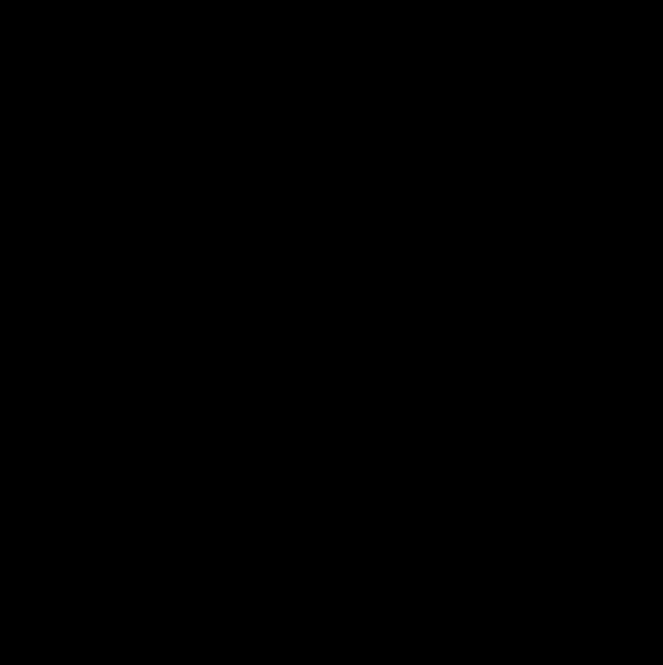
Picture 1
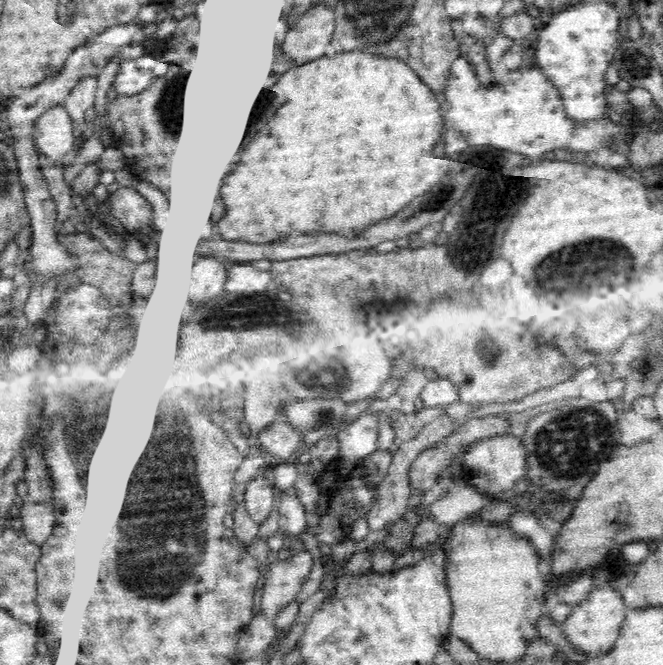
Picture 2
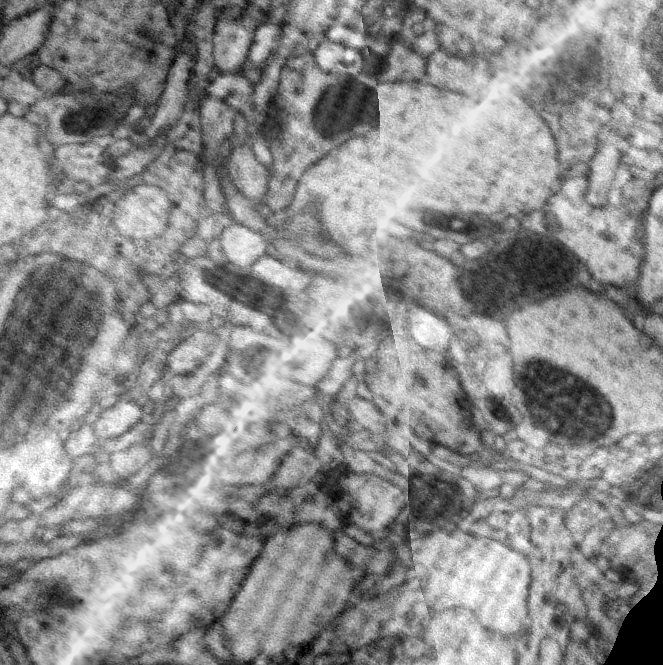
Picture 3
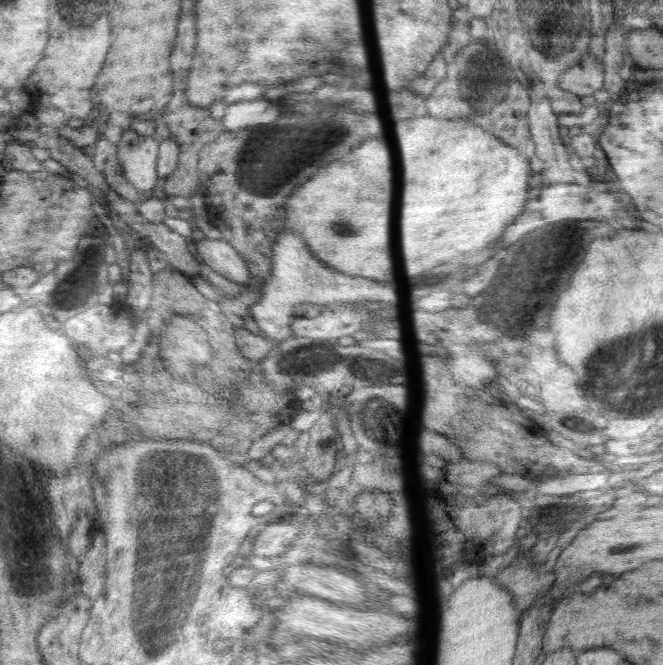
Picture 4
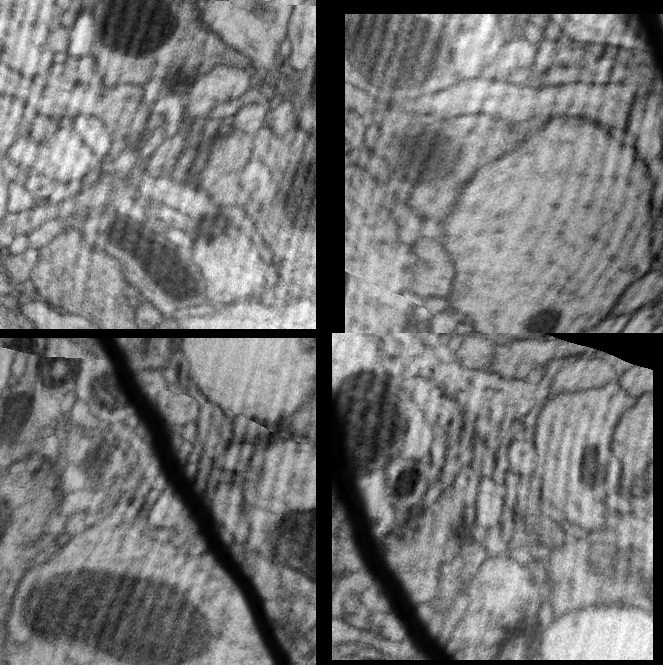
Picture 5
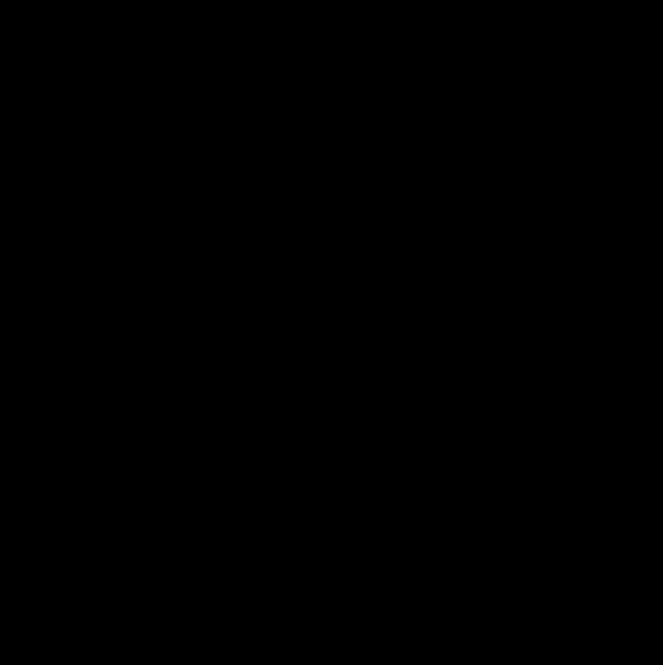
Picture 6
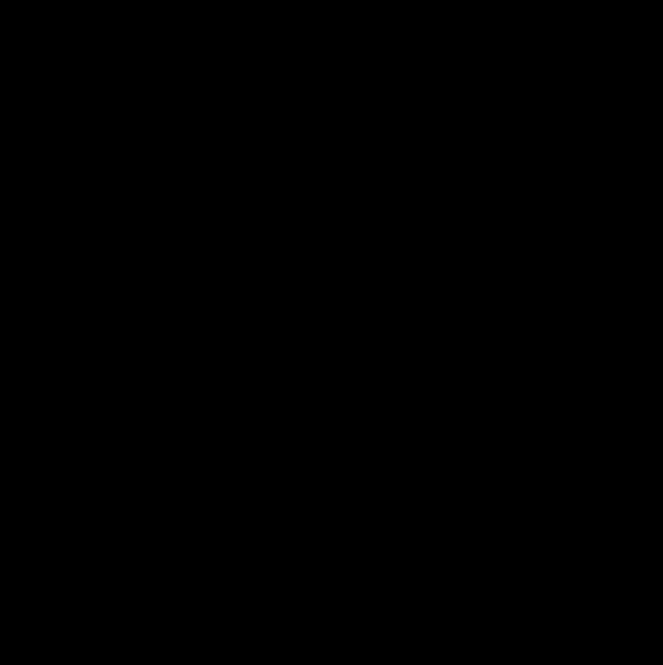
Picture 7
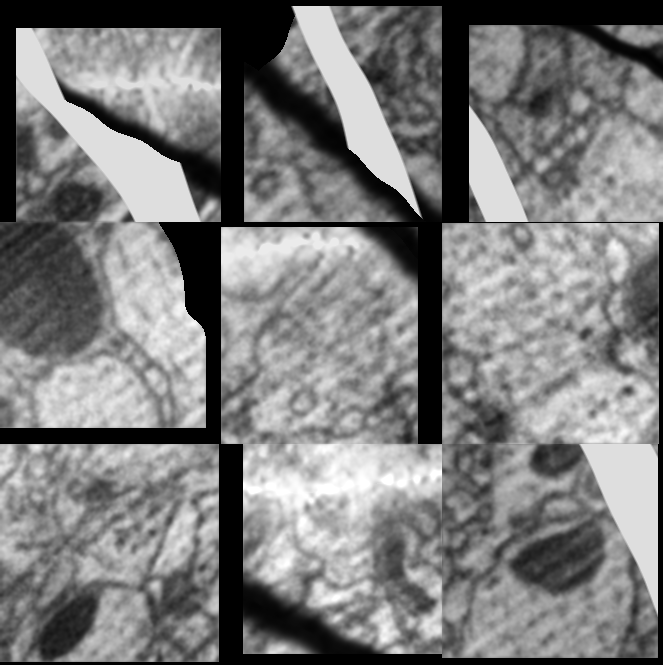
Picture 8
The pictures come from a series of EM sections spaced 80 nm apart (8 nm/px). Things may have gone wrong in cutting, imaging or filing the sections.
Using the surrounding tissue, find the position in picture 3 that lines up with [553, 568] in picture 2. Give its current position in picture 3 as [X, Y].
[342, 621]

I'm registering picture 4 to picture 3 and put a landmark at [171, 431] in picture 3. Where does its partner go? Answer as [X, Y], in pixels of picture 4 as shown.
[348, 543]

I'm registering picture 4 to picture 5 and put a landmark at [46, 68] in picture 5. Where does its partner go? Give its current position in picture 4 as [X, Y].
[208, 92]

